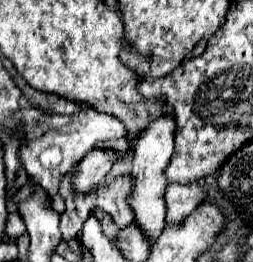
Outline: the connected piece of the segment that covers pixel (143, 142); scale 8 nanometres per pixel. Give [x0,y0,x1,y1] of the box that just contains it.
[131,113,175,241]

